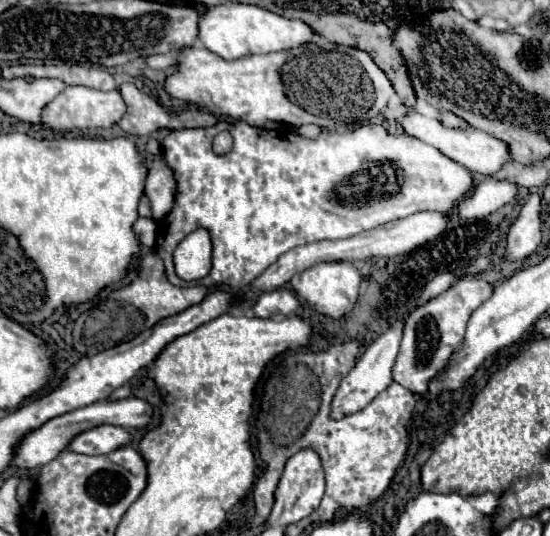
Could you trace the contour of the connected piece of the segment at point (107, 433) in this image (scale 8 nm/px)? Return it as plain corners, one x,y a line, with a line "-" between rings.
99,425
95,429
89,429
77,435
71,441
69,449
85,455
107,455
115,449
127,447
131,441
133,441
133,435
127,429
113,427
113,425

